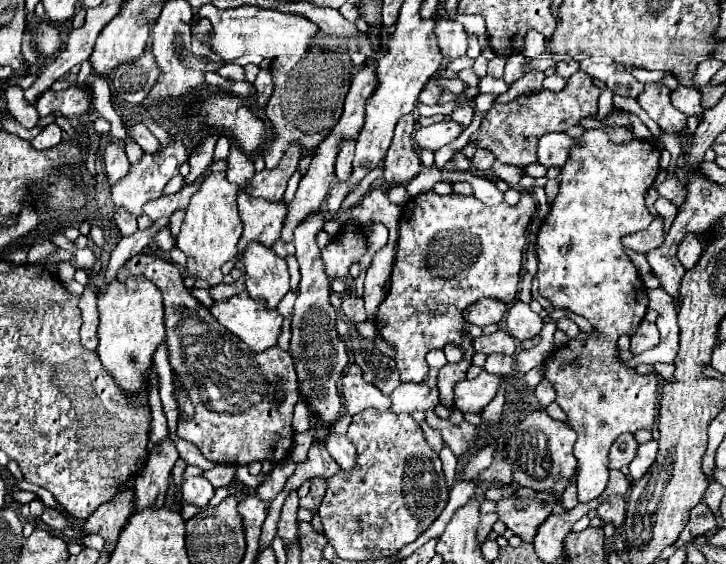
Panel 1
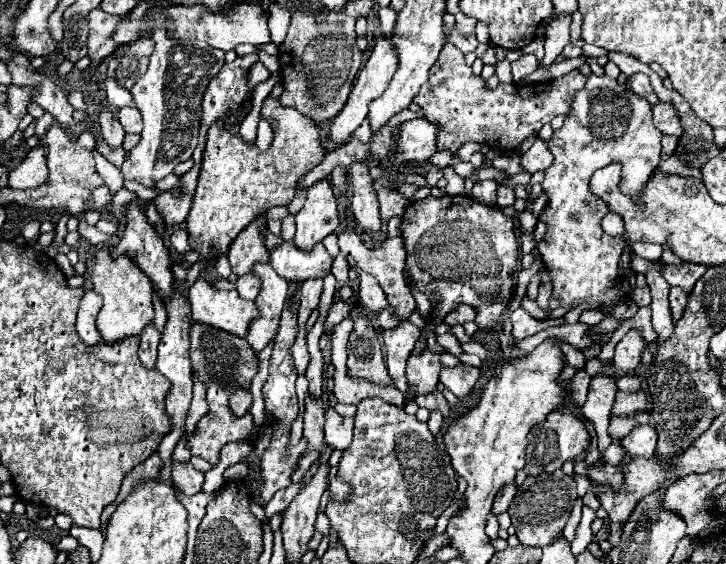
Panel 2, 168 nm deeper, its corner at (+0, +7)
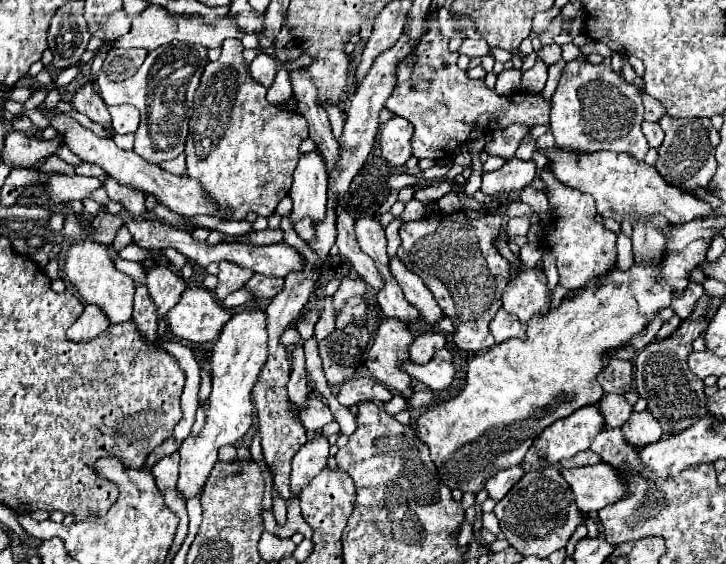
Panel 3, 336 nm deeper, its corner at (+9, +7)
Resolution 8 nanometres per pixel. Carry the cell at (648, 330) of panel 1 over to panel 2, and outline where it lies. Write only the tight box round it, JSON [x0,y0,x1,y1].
[586,330,646,378]

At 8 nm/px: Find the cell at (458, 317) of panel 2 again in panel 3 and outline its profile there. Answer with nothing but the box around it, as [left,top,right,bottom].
[391,258,445,326]

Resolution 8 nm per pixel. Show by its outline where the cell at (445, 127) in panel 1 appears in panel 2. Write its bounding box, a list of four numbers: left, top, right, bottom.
[394,118,438,164]

